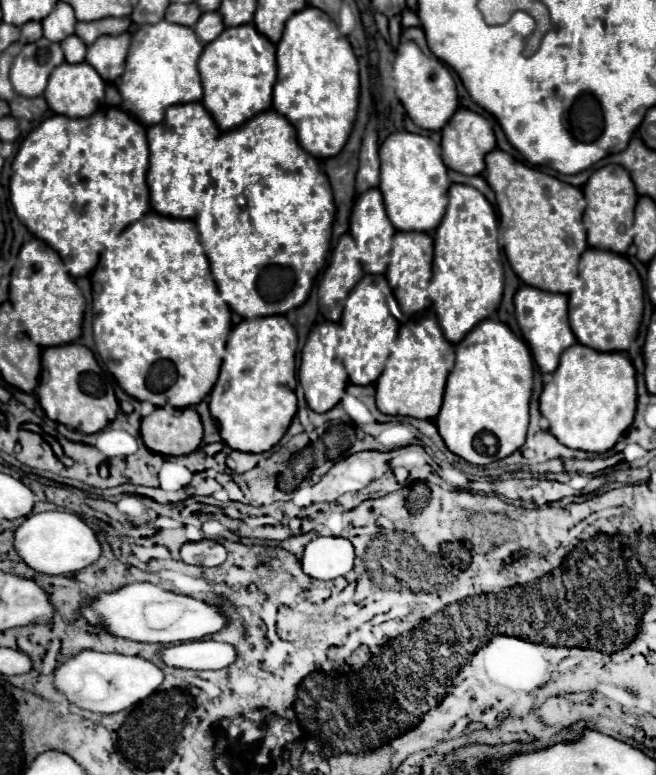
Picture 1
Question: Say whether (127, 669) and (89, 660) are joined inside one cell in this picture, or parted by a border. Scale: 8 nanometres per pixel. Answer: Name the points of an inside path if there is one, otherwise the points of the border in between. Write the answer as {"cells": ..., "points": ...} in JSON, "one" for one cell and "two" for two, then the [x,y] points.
{"cells":"one","points":[[108,666]]}

